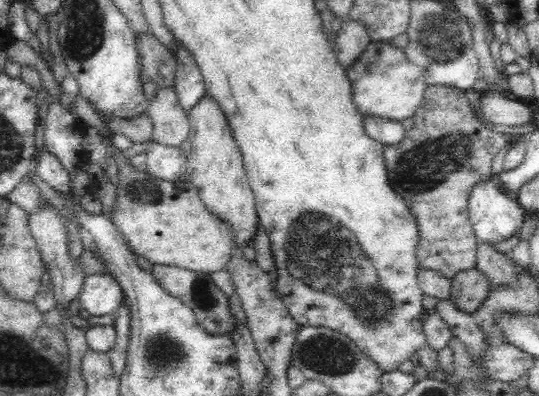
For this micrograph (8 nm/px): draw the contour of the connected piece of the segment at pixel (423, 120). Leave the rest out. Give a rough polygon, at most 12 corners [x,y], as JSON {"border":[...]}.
{"border":[[427,85],[390,185],[418,224],[420,268],[476,268],[467,198],[508,134],[465,93]]}

